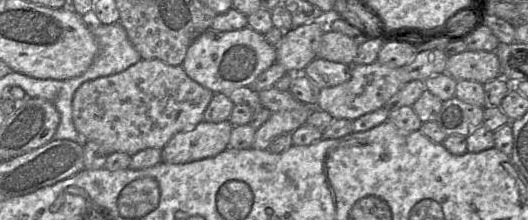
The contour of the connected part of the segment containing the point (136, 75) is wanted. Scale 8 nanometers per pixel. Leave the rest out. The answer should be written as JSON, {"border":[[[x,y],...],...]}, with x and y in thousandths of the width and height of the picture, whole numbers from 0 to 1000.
{"border":[[[267,268],[254,295],[242,305],[239,318],[199,345],[189,350],[178,364],[165,368],[157,377],[142,418],[138,459],[136,459],[136,527],[138,559],[146,595],[161,627],[163,641],[180,641],[193,664],[201,668],[206,695],[214,691],[235,691],[252,709],[259,691],[278,677],[278,673],[299,673],[309,677],[309,668],[316,655],[316,645],[335,605],[350,595],[358,582],[369,577],[375,559],[384,550],[386,509],[396,477],[400,450],[403,445],[405,423],[381,391],[373,373],[366,368],[350,327],[343,295],[326,300],[314,291],[297,268]]]}

